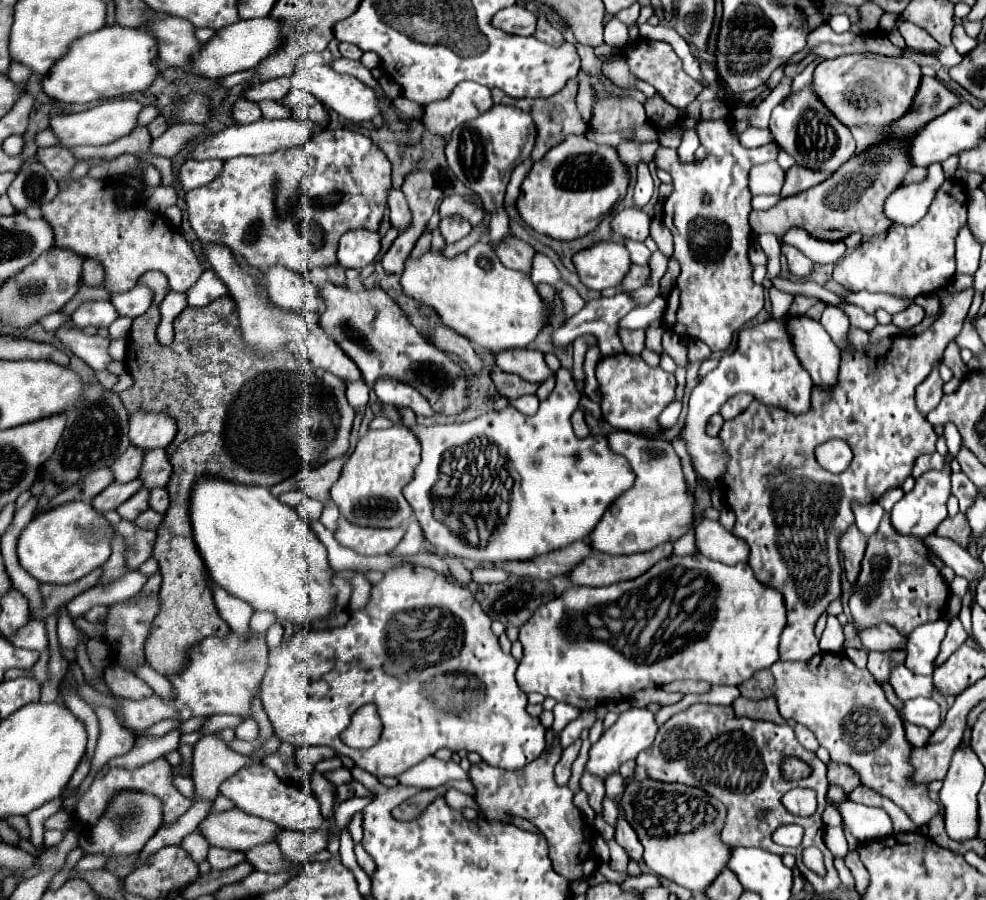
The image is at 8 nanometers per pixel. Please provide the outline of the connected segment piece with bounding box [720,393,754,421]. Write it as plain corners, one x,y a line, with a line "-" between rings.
738,393
738,395
730,397
730,399
722,405
720,415
724,417
724,421
734,419
738,413
742,413
742,411
750,405
750,401
752,401
752,399
754,399
754,397
752,397
752,395
748,395
748,393

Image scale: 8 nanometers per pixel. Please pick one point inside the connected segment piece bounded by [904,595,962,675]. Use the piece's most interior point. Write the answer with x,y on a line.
924,642

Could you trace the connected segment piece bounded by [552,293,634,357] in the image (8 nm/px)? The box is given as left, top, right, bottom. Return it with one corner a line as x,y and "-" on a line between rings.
618,293
618,295
610,297
610,299
608,299
608,297
590,299
578,315
574,315
574,317
568,319
564,325
560,325
558,329
554,329
554,333
552,333
552,343
554,343
554,347
566,347
566,345
572,343
576,337
590,333
590,335
596,335
596,337
598,337
598,347
603,357
624,351
622,345
620,345
620,341
618,341
618,333
616,333
618,323
620,323
620,319
622,319
622,309
624,309
624,315
628,315
628,313
634,309
634,303
626,297
626,293

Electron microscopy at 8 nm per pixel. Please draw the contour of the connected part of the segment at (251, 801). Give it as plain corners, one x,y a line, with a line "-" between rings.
254,763
254,765
242,767
238,773
228,777
220,785
220,793
224,797
232,799
236,803
236,807
240,807
240,811
254,815
254,817
268,819
268,821
280,825
280,829
298,829
302,833
314,833
314,831
320,831
324,825
320,803
312,795
312,791
304,791
300,787
282,783
276,777
276,773
264,763

